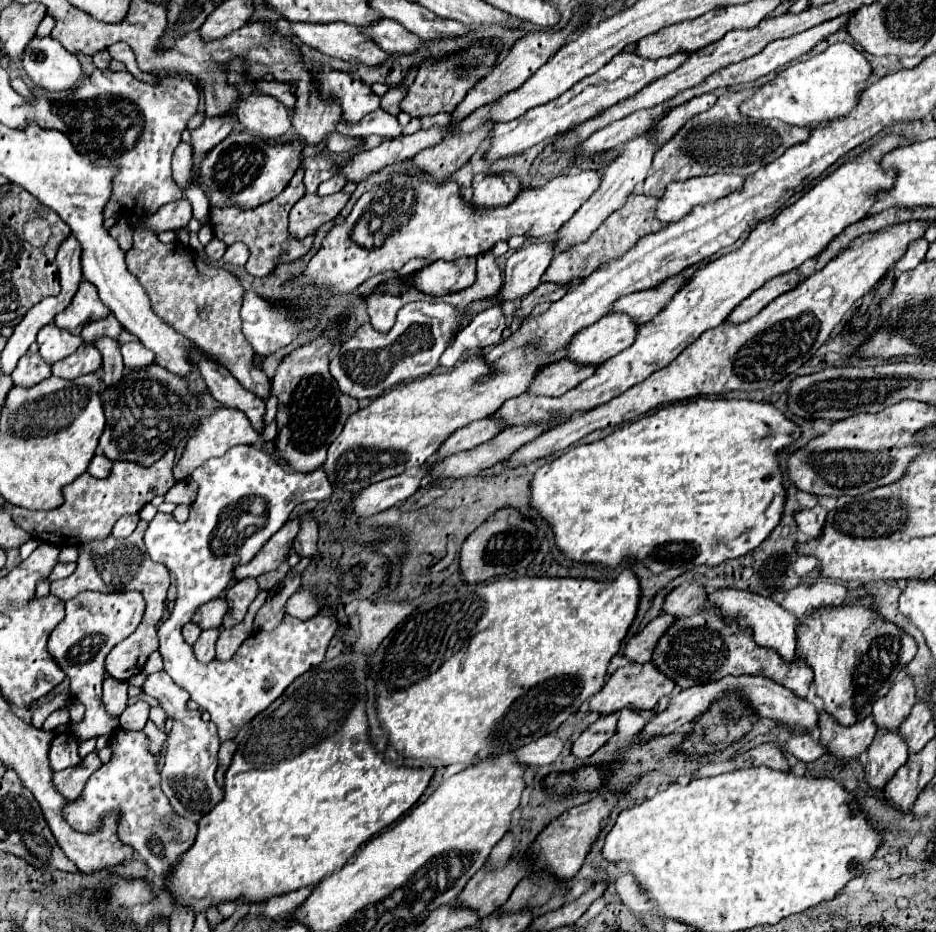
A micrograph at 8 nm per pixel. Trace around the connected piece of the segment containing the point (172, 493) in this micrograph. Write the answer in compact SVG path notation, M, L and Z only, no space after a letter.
M184 480L183 482L176 483L164 496L165 502L171 502L176 505L179 504L192 504L197 496L198 485L195 481Z

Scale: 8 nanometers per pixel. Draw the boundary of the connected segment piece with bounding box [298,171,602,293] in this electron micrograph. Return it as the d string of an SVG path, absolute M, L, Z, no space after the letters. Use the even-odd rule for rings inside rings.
M596 171L560 175L544 185L522 189L506 207L486 209L466 203L454 181L430 183L418 175L394 173L388 181L366 191L344 223L334 225L326 233L320 251L298 281L314 283L336 293L352 293L366 279L382 271L400 269L410 259L454 261L460 257L478 257L512 235L554 237L556 231L572 219L574 211L590 199L600 179ZM398 221L402 225L398 225Z

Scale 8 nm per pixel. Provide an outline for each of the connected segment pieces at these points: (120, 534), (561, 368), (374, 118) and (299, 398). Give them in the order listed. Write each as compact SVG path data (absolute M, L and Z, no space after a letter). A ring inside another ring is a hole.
M124 515L124 517L120 517L120 519L116 521L114 529L112 529L112 535L114 535L116 539L124 539L124 537L128 537L128 535L136 529L138 521L140 521L138 515Z
M562 359L560 363L544 367L540 375L536 375L536 379L532 381L532 387L528 393L548 395L548 397L564 395L566 391L578 387L584 379L594 375L596 369L598 365L582 365L570 359Z
M376 109L354 125L350 125L344 117L340 117L340 121L336 123L336 131L346 137L368 137L374 133L382 137L400 137L400 123L394 115Z
M336 331L324 333L320 339L292 351L278 365L272 395L278 397L278 435L276 449L294 471L314 471L324 465L326 451L344 429L346 419L358 411L358 401L344 395L328 373L328 353L336 341Z

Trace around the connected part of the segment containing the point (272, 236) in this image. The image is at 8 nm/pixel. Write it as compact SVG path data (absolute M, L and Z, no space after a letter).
M300 167L300 171L292 177L290 185L278 197L270 199L268 203L258 205L256 209L238 209L238 207L212 207L210 209L210 225L212 225L216 239L224 241L226 245L232 245L236 241L242 241L248 245L250 259L246 263L246 271L250 275L266 277L278 265L296 261L310 251L310 247L314 243L314 235L292 241L292 235L288 231L288 213L306 193L302 177L304 177L304 167Z

